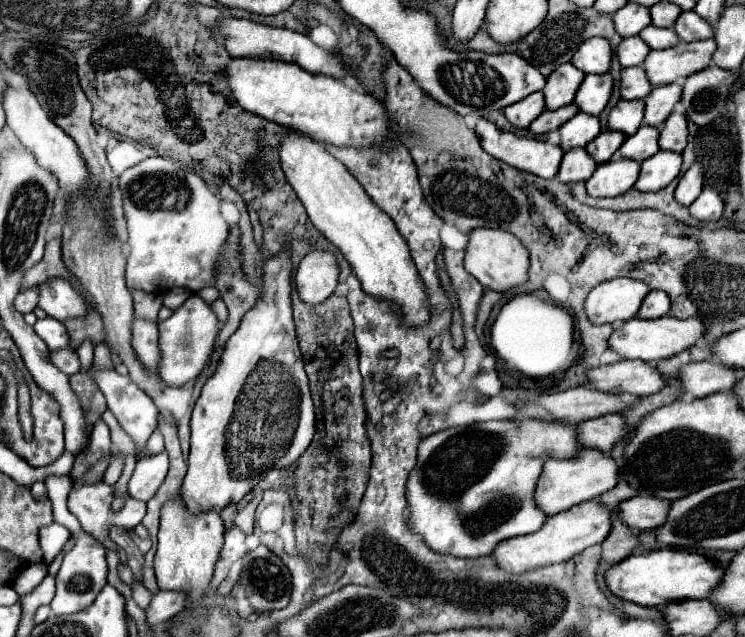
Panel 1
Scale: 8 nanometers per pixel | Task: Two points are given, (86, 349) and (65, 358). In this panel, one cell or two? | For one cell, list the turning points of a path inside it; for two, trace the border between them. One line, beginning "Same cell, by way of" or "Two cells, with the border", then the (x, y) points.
Two cells, with the border (77, 351), (78, 358), (80, 359), (81, 371)

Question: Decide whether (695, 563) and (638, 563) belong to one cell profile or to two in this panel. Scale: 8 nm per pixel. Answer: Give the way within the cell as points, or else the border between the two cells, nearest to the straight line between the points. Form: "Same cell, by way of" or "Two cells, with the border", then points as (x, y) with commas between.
Same cell, by way of (681, 574)

